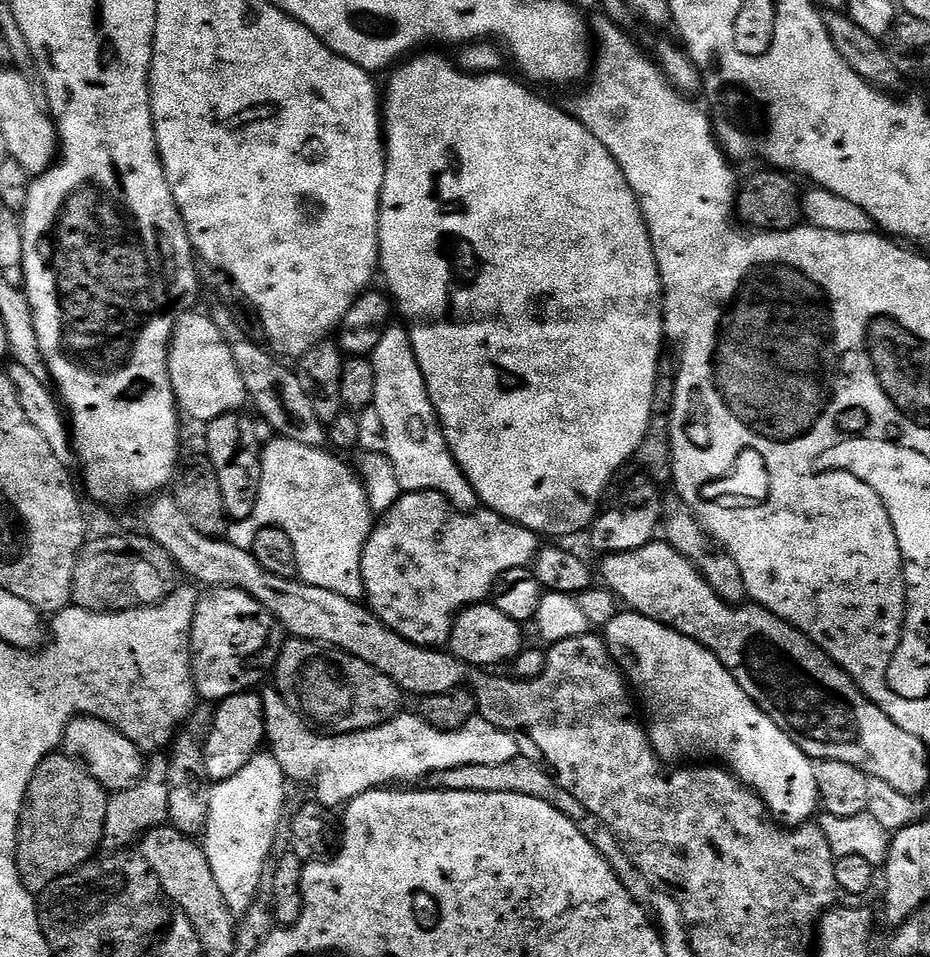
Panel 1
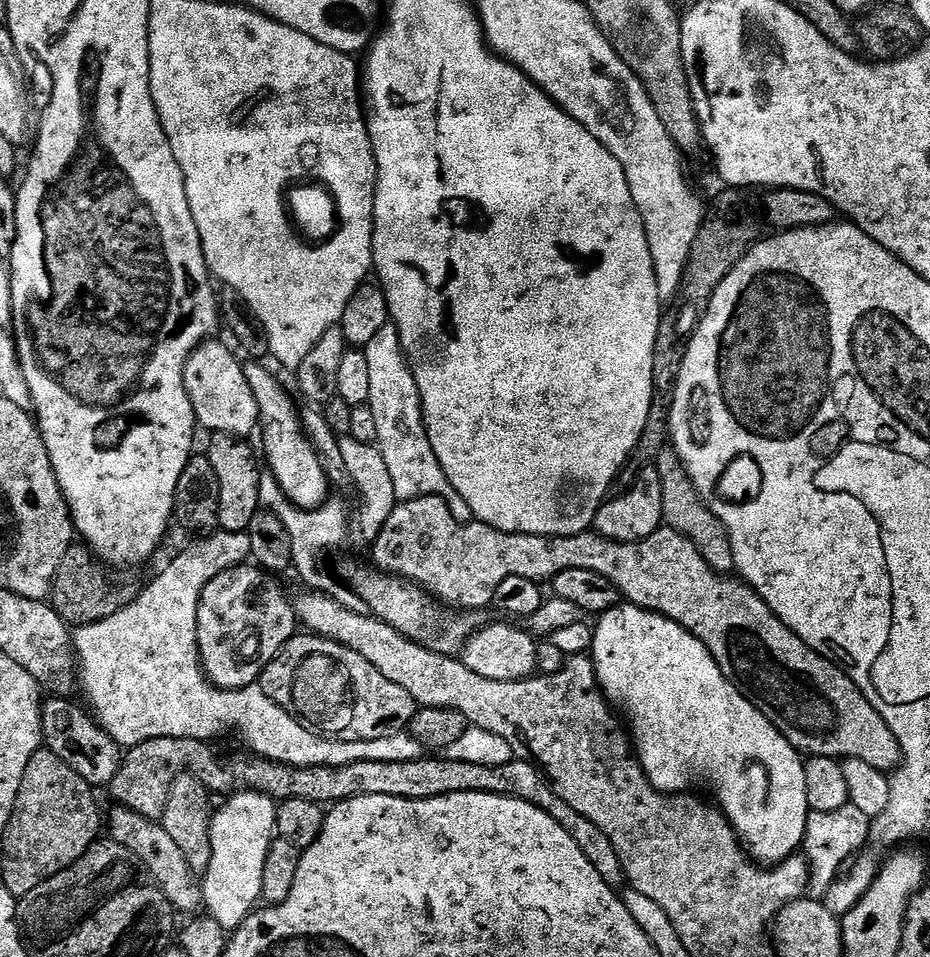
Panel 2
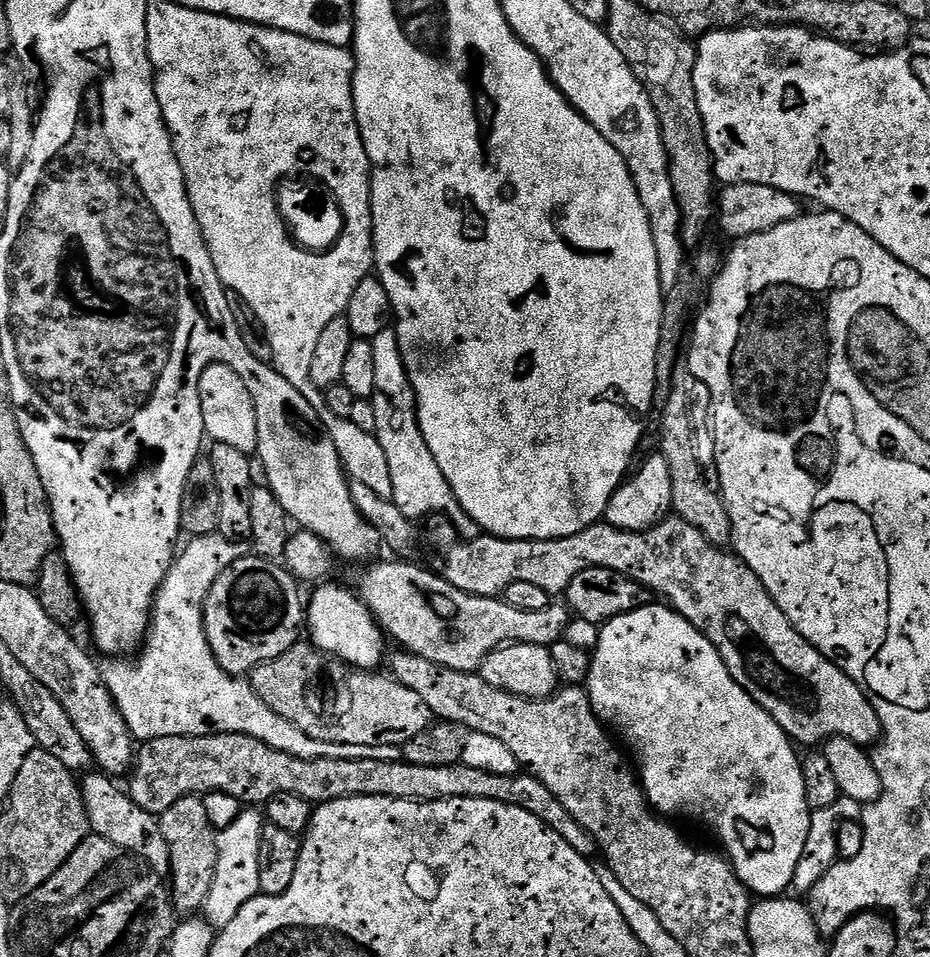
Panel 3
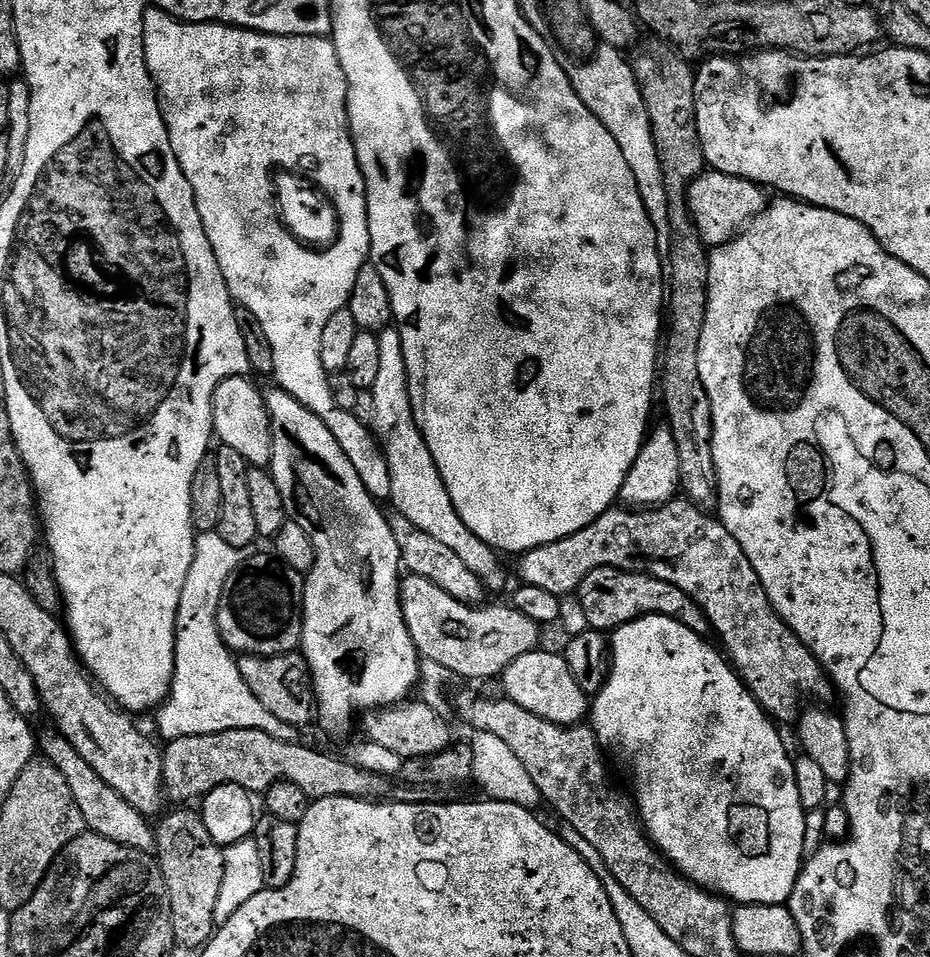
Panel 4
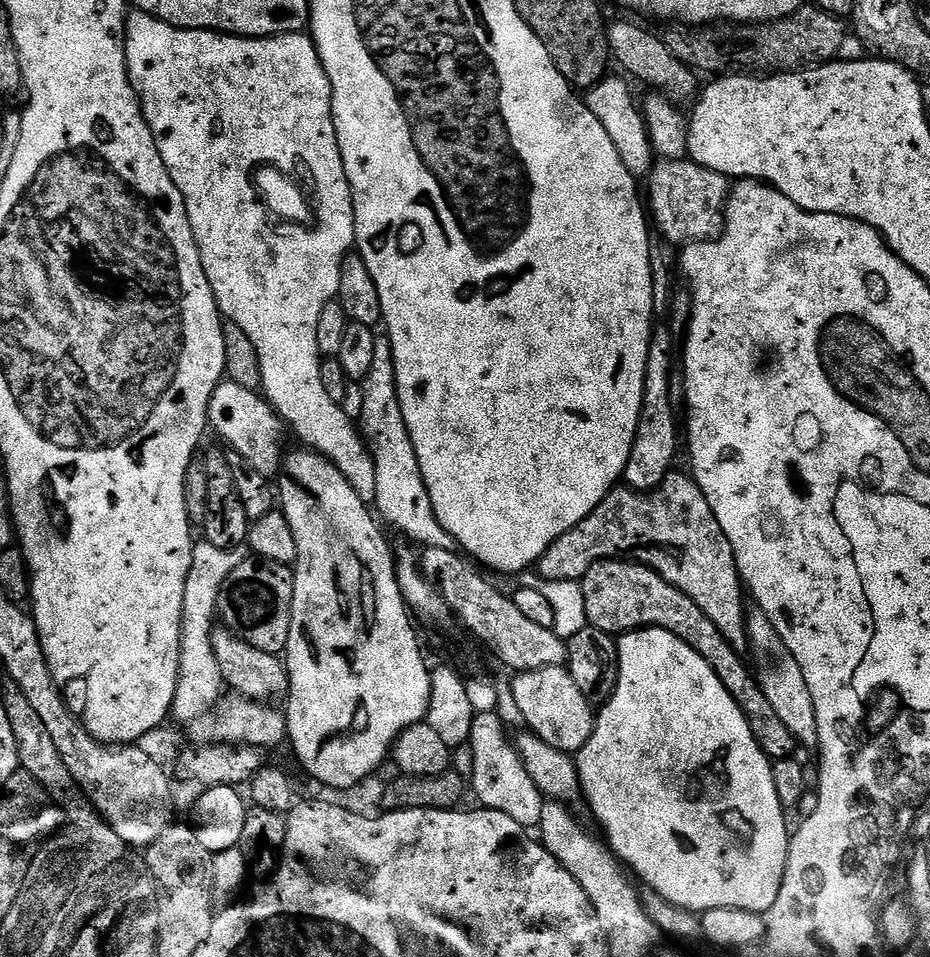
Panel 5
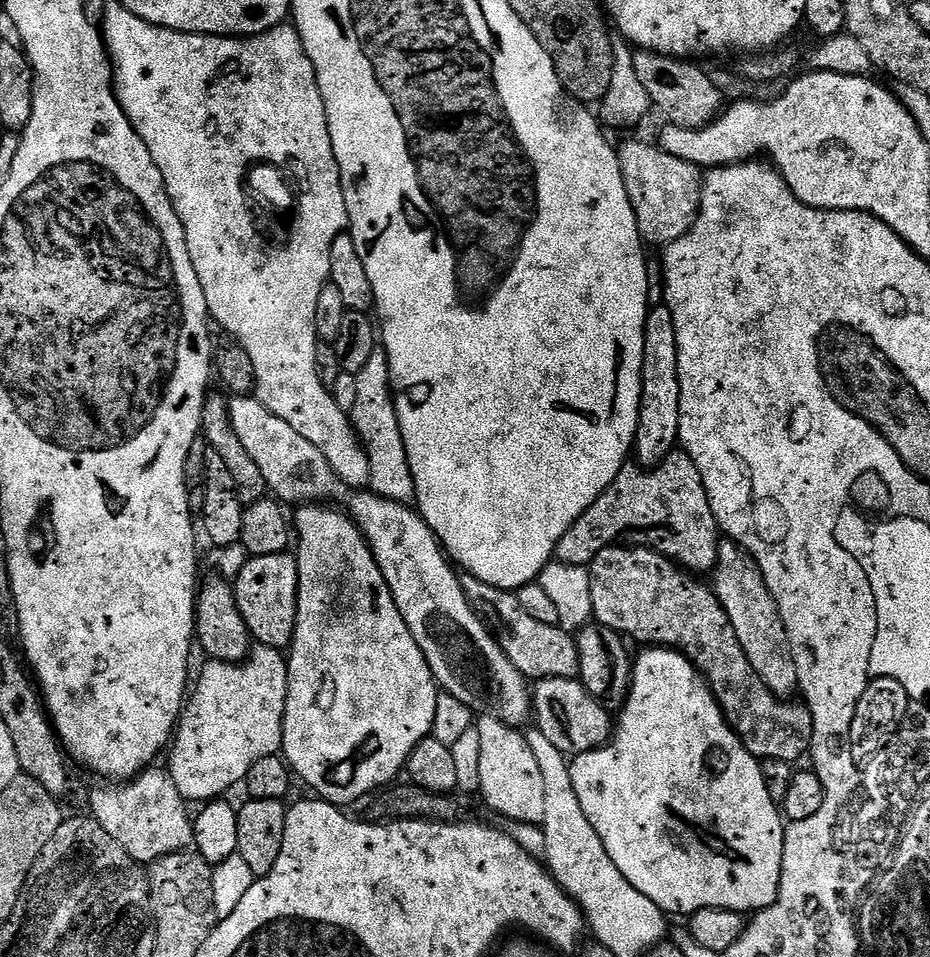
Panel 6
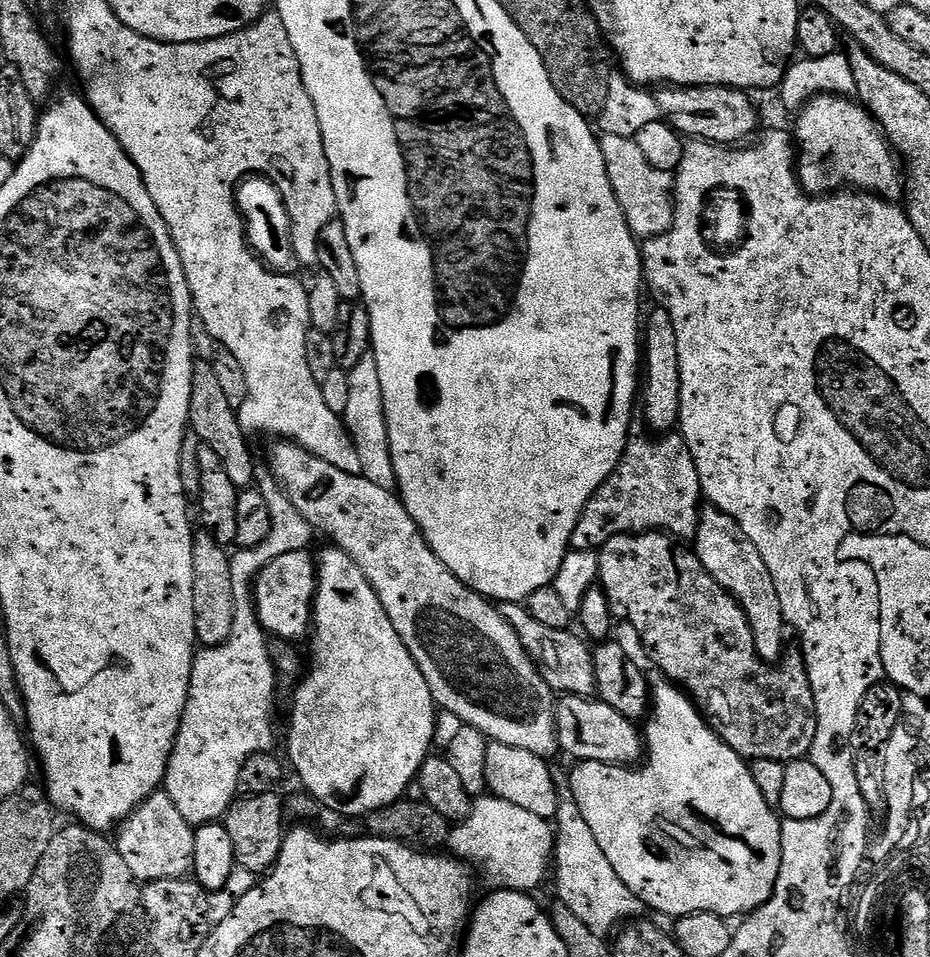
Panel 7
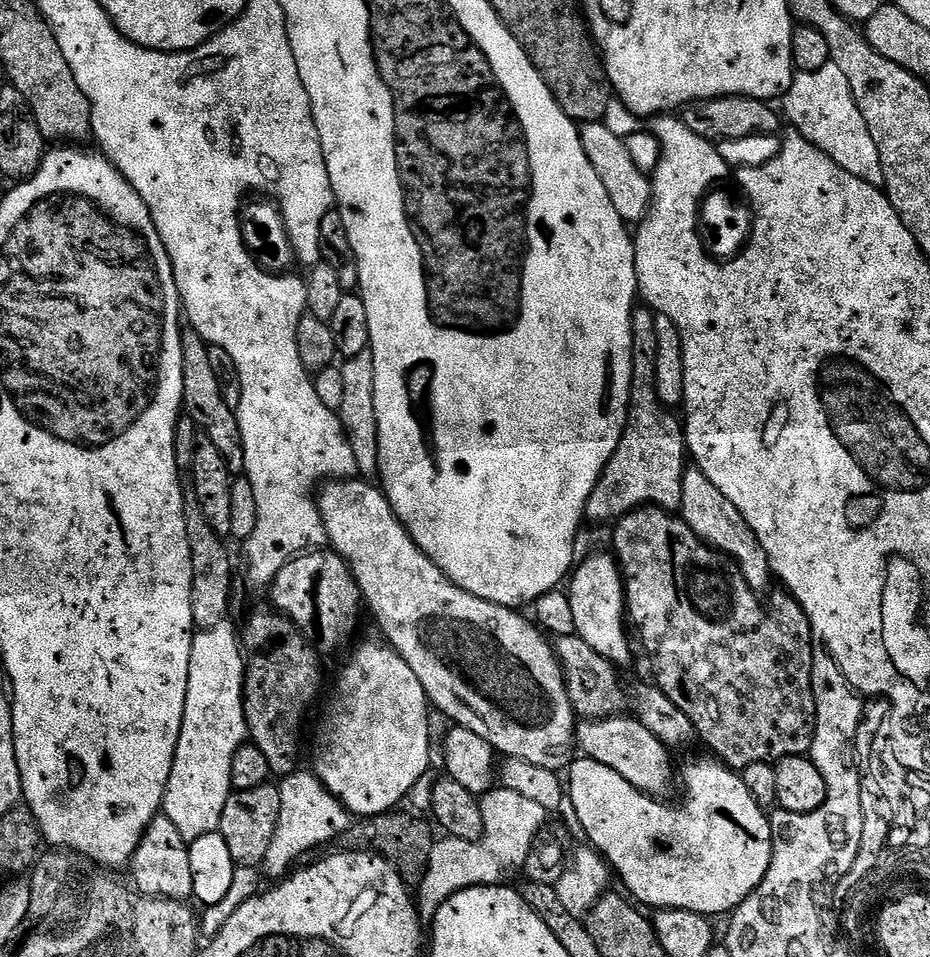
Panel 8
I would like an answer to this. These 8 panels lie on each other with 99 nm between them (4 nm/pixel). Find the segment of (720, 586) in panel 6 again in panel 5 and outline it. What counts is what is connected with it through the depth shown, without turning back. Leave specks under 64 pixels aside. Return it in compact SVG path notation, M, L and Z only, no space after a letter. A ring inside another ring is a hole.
M751 609L745 617L745 628L748 634L749 647L768 658L773 668L766 668L760 673L758 683L766 700L774 709L774 714L785 723L786 728L802 747L815 749L819 745L819 717L814 714L813 694L806 684L802 670L792 655L788 654L781 642L780 635L763 611Z

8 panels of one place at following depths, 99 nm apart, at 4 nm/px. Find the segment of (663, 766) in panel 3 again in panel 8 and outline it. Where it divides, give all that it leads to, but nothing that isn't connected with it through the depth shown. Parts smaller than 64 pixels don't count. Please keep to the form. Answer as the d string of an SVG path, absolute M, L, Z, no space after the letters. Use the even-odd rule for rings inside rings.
M576 758L573 759L567 769L566 796L570 802L572 799L572 808L576 811L576 820L580 823L581 830L588 835L587 843L607 861L608 867L617 877L620 875L621 882L628 887L629 893L627 892L627 895L641 905L649 904L652 910L685 908L709 918L717 918L716 916L722 915L723 912L731 914L760 885L762 878L766 878L766 870L770 870L770 862L772 861L772 821L769 813L760 808L758 802L754 802L754 794L750 794L750 790L746 790L746 782L739 771L729 768L727 764L721 764L715 758L707 759L696 760L692 764L692 808L671 808L670 805L664 804L668 802L663 799L648 796L645 792L639 792L634 786L630 786L630 782L626 782L626 778L622 778L622 774L610 770L610 766L602 766L602 762L594 762L587 758Z

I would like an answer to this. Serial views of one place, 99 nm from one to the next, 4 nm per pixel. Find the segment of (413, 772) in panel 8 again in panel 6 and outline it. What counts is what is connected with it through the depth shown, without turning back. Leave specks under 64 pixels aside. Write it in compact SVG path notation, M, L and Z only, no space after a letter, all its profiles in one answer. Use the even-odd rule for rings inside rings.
M313 502L294 512L298 610L288 662L282 755L288 767L328 804L348 806L389 787L405 771L418 742L432 736L438 685L418 650L366 538L348 513Z

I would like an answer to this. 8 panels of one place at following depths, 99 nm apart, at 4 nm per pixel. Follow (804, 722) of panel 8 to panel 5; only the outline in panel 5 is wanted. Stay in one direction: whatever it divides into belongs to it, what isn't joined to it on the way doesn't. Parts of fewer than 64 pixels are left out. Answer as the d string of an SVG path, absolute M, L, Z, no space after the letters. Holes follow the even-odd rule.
M627 558L615 560L599 560L590 570L586 570L584 579L579 581L585 599L587 623L593 628L609 634L623 634L634 628L661 628L670 630L682 642L686 642L718 674L722 686L730 690L730 698L742 710L746 722L750 722L750 730L762 746L762 750L772 760L783 760L791 757L798 748L795 737L786 728L785 723L774 714L774 709L766 700L760 689L757 677L748 673L748 668L740 658L741 653L728 643L723 634L698 610L698 606L682 590L678 590L666 578L659 576L653 568L645 564L633 562Z

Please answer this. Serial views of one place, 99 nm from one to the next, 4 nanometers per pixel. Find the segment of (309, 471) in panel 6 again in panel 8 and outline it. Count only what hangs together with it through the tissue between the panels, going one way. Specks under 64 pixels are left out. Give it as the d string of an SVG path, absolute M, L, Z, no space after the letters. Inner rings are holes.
M364 478L325 483L318 492L318 507L320 509L320 517L324 523L324 535L331 551L337 552L348 563L349 568L352 569L352 576L356 579L356 585L360 587L360 595L367 611L369 608L376 615L376 620L380 623L381 630L384 631L385 637L383 636L383 639L400 653L400 657L410 666L410 670L414 670L414 674L418 674L418 682L422 682L431 707L435 711L437 708L438 711L445 712L452 719L451 723L453 725L466 730L474 730L474 734L480 735L481 738L486 738L486 742L490 742L490 746L495 748L501 757L521 759L522 762L530 762L533 766L544 767L546 770L557 774L563 773L571 765L574 753L578 748L576 743L578 717L572 708L570 694L566 694L564 671L560 669L560 659L556 656L549 637L529 617L528 621L526 617L520 616L524 614L519 611L503 608L494 602L486 602L482 598L478 598L474 594L454 586L454 582L450 582L438 570L433 560L410 538L400 519L394 514L390 502L384 496L383 491L375 483L369 482Z

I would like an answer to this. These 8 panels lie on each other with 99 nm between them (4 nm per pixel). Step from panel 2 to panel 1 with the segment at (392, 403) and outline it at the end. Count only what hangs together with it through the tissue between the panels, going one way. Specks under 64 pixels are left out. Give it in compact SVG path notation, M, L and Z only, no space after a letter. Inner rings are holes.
M390 326L371 354L374 366L375 407L386 429L386 454L398 474L401 493L440 492L458 512L477 511L474 486L448 449L440 420L428 397L422 370L412 349L407 327Z

